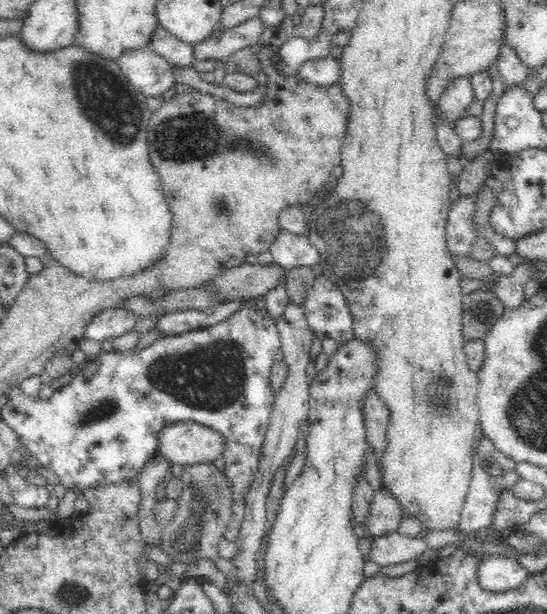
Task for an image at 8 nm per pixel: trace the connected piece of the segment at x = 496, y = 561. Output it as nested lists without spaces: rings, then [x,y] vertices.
[[[485,554],[475,566],[475,581],[479,588],[492,593],[513,590],[521,586],[530,572],[516,558]]]

